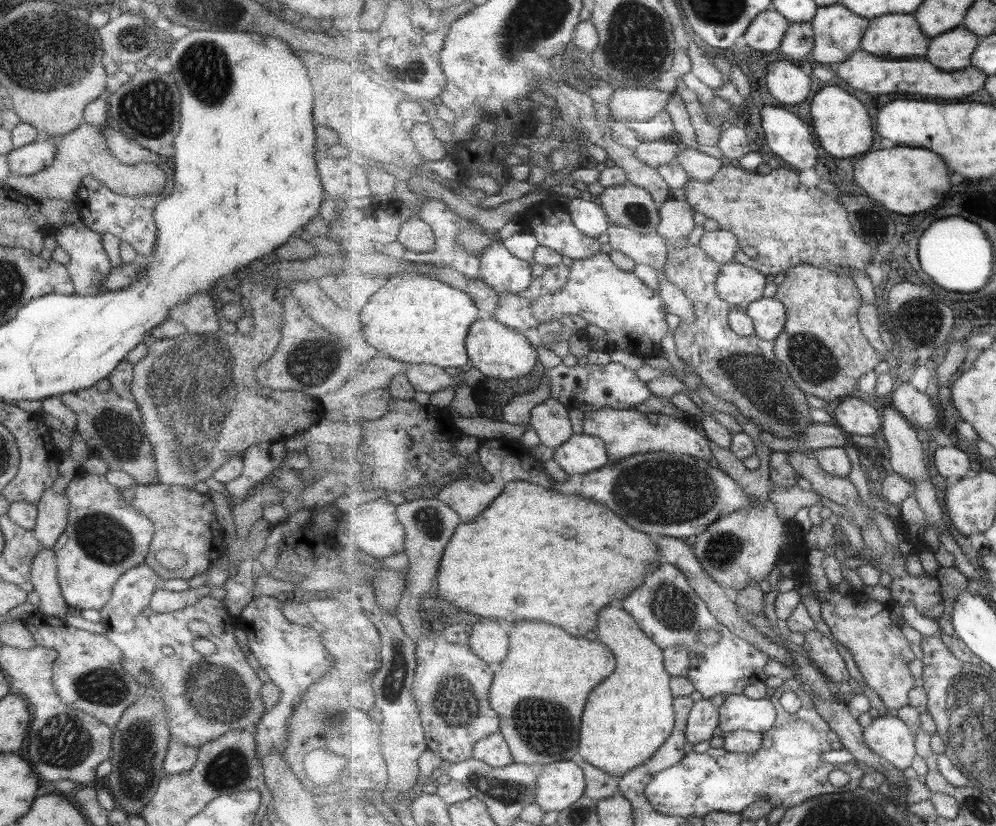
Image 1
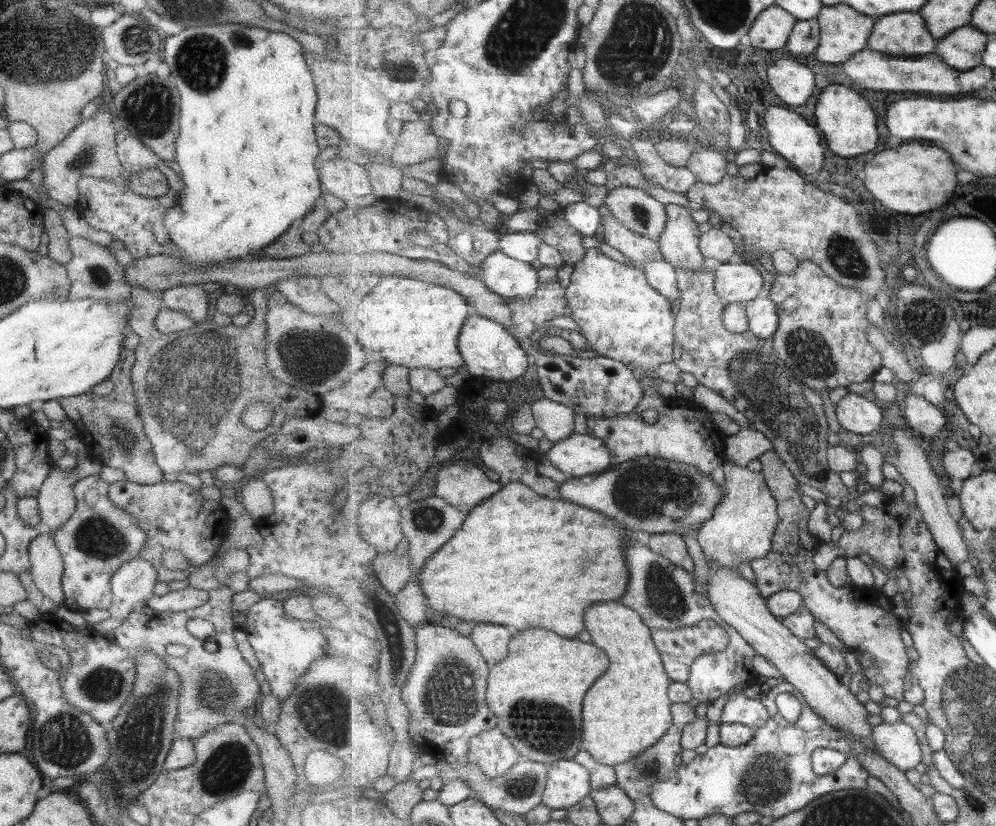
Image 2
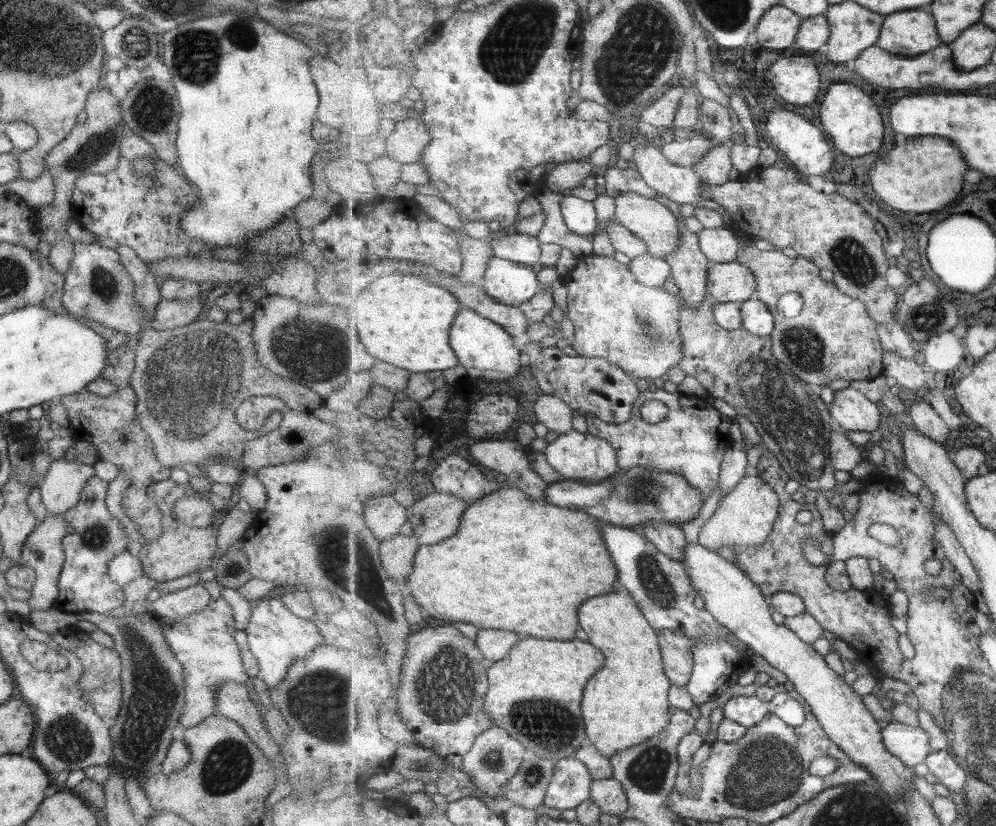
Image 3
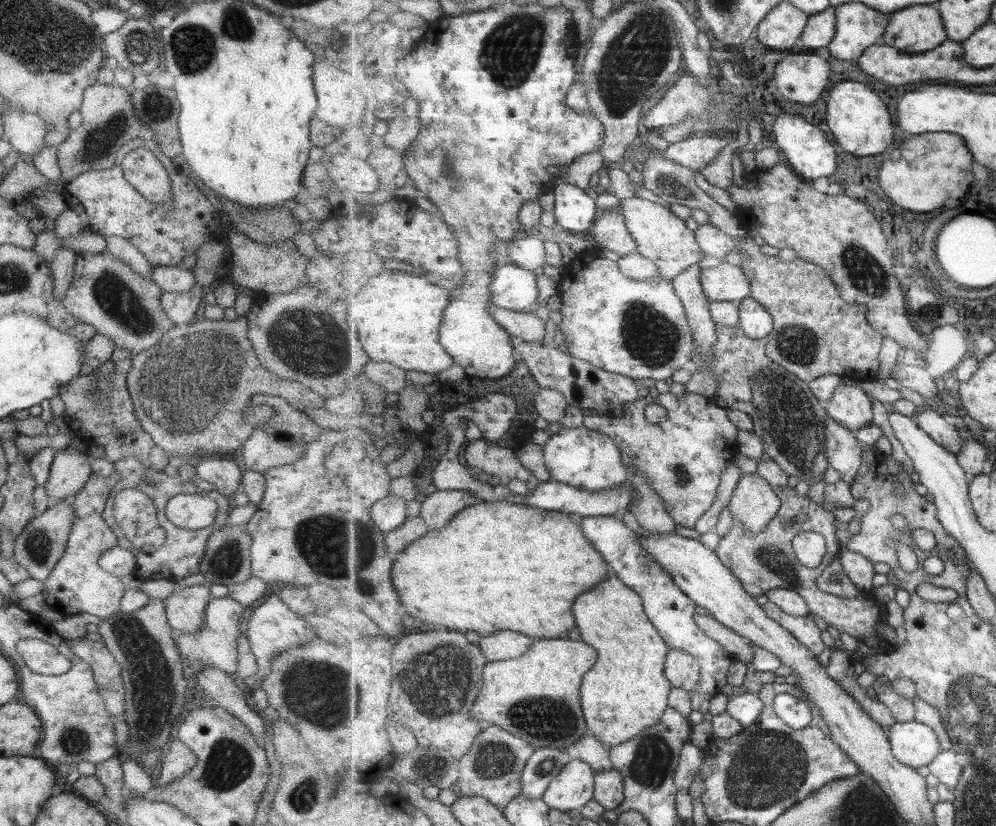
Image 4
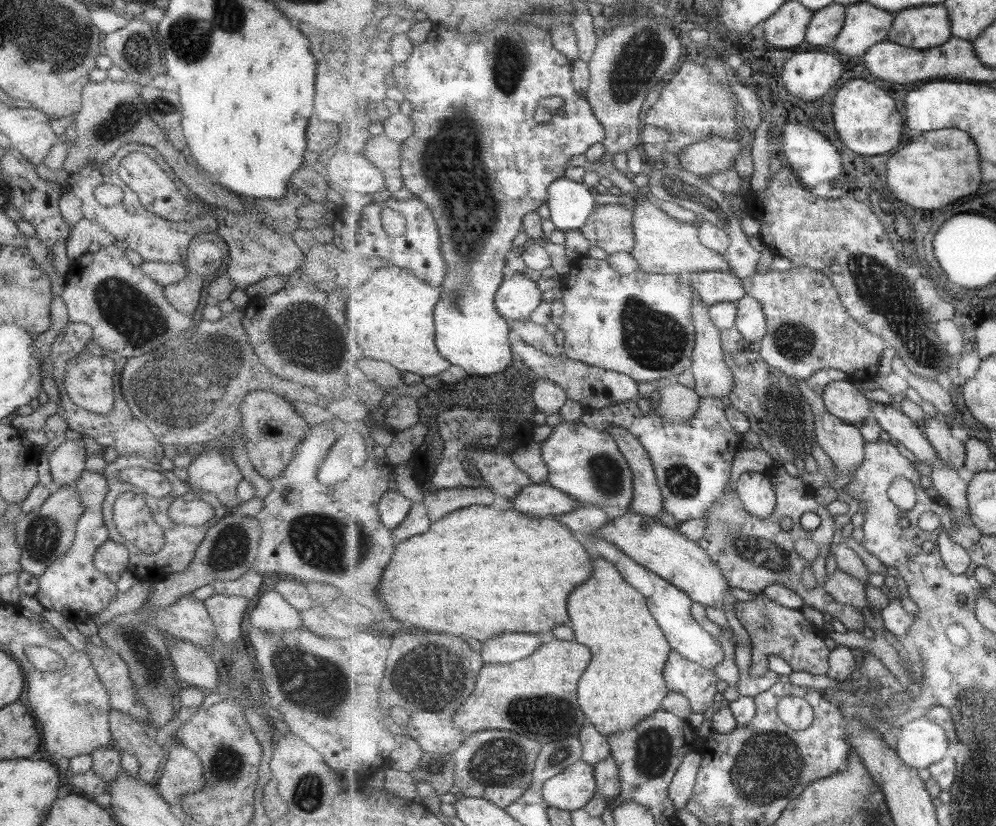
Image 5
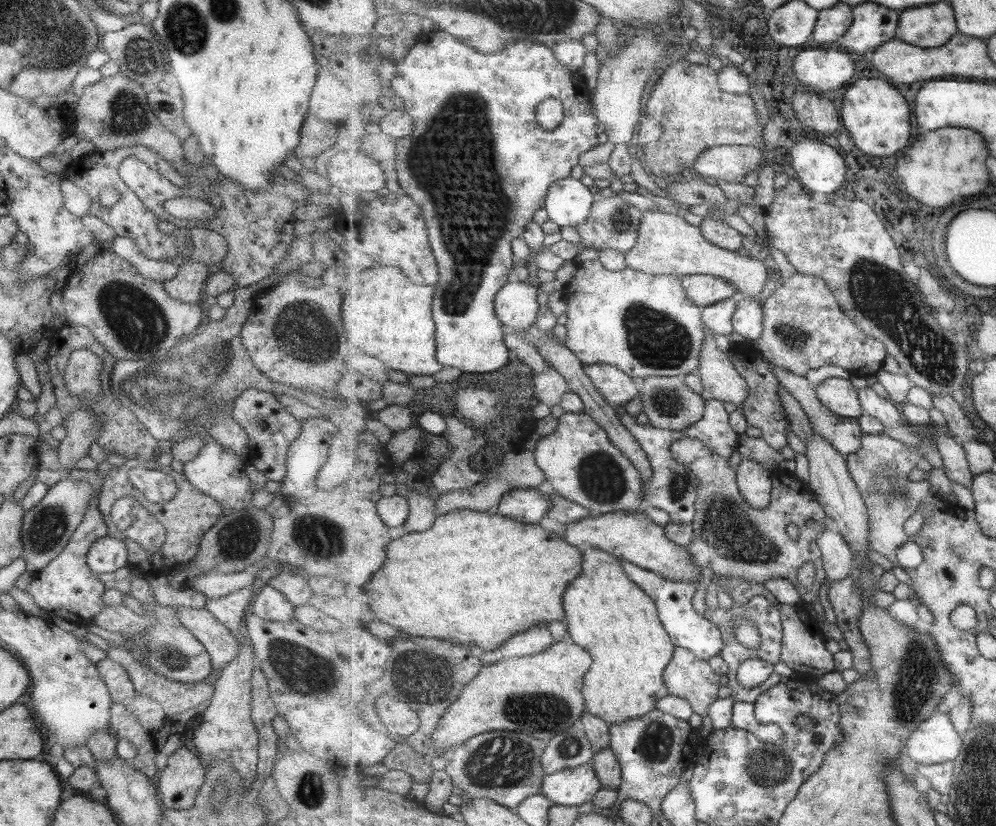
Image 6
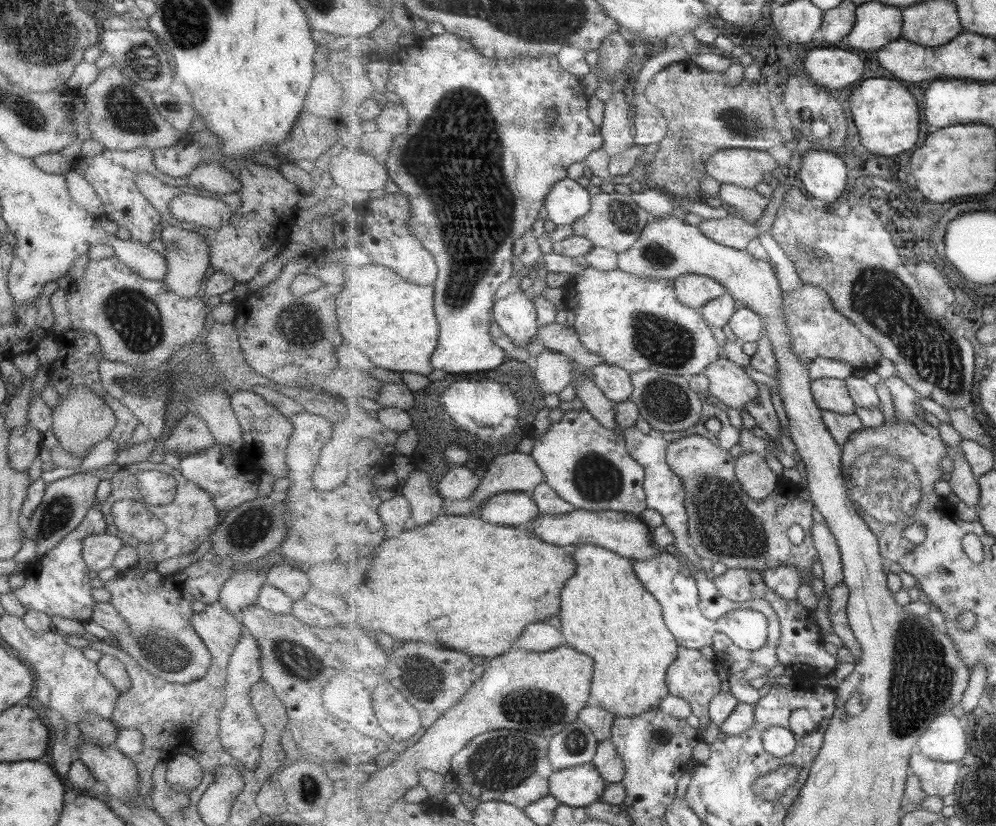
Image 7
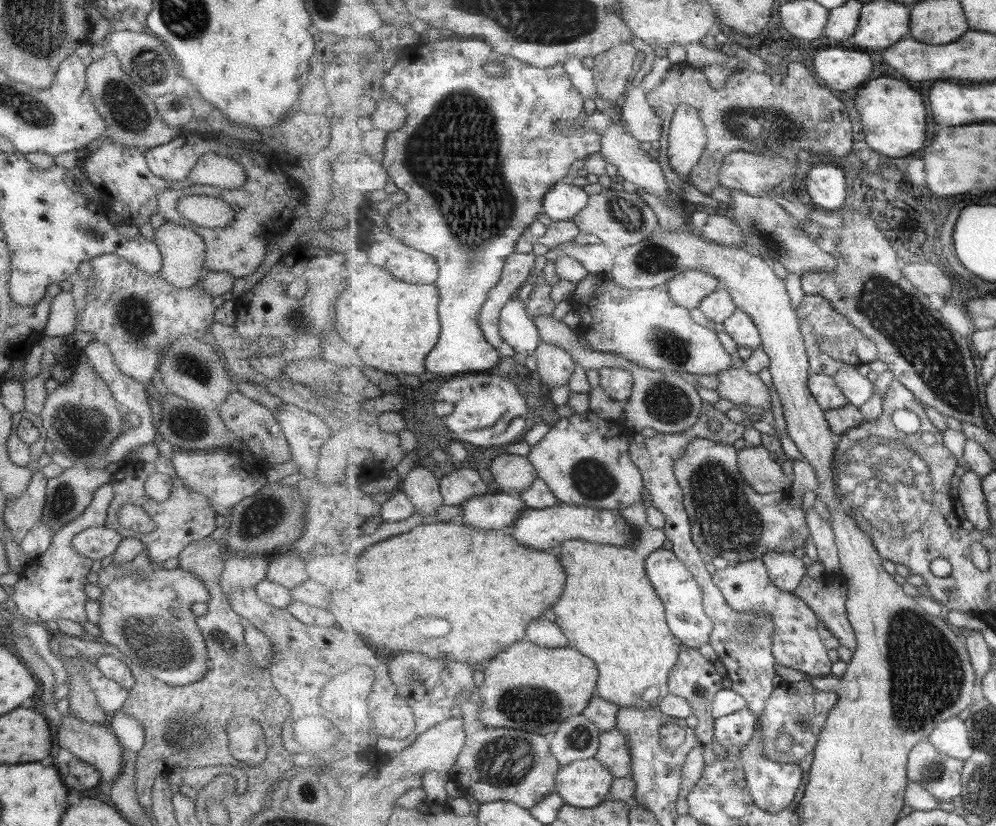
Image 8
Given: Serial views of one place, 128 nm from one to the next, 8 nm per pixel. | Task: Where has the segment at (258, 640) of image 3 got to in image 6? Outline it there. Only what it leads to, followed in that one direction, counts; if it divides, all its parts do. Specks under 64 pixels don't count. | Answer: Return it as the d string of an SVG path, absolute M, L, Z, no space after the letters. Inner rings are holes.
M264 585L256 591L257 596L255 596L255 600L249 607L252 614L263 620L277 622L292 621L294 619L294 607L283 597L281 592L275 591L275 588L268 585Z

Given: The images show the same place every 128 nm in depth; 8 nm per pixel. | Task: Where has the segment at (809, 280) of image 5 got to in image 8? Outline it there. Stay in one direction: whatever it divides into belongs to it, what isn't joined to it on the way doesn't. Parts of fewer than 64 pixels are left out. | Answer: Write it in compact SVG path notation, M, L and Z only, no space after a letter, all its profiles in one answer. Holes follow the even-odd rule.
M815 294L806 295L800 308L797 308L797 312L799 318L803 318L812 326L819 347L831 358L861 369L865 369L869 362L879 358L878 344L851 324L849 318L843 316L843 313L840 313L826 297Z

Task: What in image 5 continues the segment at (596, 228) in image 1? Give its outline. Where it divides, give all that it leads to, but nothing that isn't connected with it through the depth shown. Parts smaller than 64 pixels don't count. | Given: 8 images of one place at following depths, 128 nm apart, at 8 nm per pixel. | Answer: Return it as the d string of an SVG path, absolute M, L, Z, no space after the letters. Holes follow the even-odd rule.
M558 179L550 187L547 204L557 230L581 230L596 210L595 191L585 183Z

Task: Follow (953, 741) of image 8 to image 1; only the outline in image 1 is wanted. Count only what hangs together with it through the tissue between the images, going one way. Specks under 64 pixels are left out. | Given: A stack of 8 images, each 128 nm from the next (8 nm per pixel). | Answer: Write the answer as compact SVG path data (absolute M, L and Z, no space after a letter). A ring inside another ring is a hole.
M886 715L873 720L864 729L864 737L878 755L891 761L899 770L909 768L918 755L911 728L896 716Z

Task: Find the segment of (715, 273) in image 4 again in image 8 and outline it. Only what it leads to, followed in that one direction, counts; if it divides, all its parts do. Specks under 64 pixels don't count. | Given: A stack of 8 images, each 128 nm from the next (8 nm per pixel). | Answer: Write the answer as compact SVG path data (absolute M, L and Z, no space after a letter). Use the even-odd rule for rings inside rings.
M690 270L674 276L669 282L670 297L683 308L699 308L702 300L713 294L723 283L705 271Z

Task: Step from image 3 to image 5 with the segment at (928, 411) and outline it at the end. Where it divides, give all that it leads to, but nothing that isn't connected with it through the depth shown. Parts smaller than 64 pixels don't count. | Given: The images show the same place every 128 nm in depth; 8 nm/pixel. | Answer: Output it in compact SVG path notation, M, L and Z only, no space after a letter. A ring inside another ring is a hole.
M929 418L924 421L924 434L938 457L957 472L966 465L966 443L951 436L951 428L944 418Z

